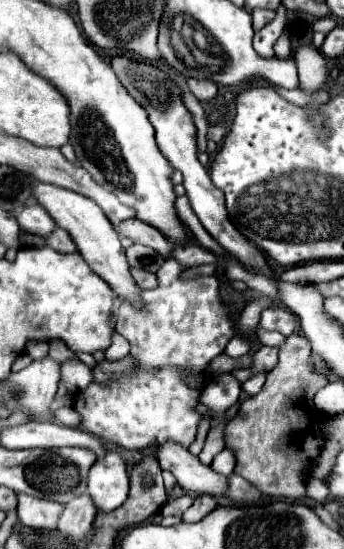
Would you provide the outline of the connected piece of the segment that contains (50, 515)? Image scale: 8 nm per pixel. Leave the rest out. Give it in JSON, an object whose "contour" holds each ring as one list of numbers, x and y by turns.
{"contour":[[18,493,18,521,30,529,56,529,64,505]]}

